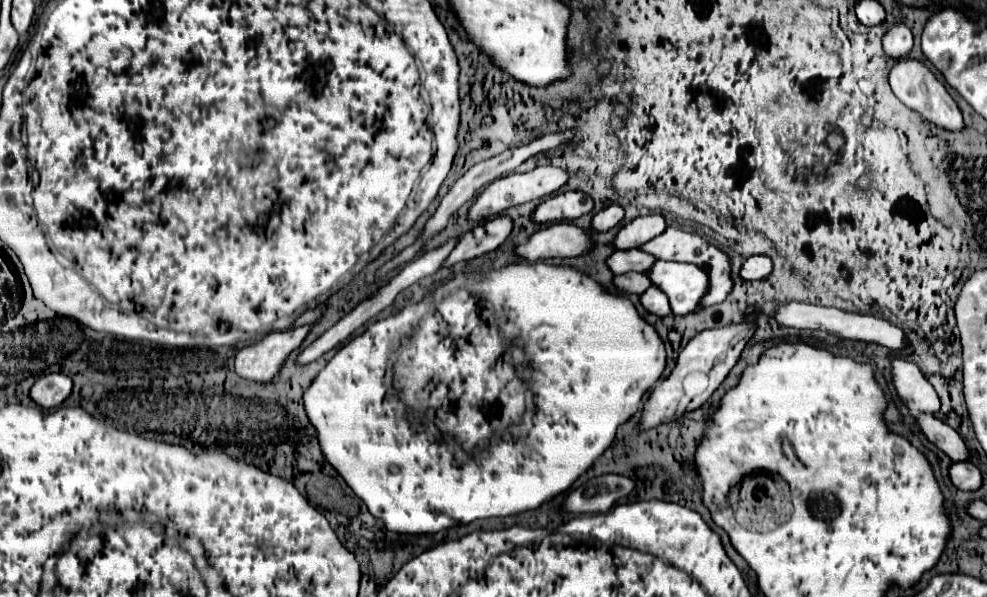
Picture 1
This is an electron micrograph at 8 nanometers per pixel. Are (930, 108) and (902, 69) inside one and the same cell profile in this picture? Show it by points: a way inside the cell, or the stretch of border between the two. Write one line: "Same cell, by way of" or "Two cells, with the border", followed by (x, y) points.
Same cell, by way of (919, 90)

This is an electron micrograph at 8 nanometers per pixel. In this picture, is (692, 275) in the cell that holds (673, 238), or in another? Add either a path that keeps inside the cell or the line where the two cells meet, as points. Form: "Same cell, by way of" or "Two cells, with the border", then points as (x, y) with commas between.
Two cells, with the border (658, 260), (694, 264), (707, 270), (710, 288), (707, 295), (701, 300), (700, 309)

